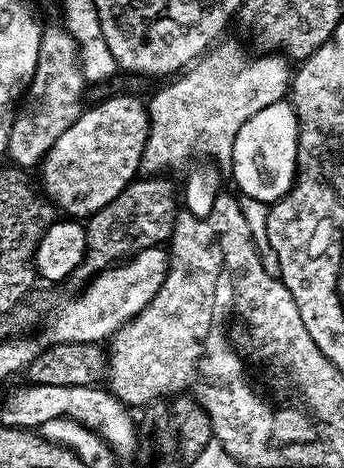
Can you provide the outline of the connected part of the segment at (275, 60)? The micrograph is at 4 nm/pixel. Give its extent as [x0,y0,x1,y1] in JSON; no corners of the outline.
[141,39,292,177]

